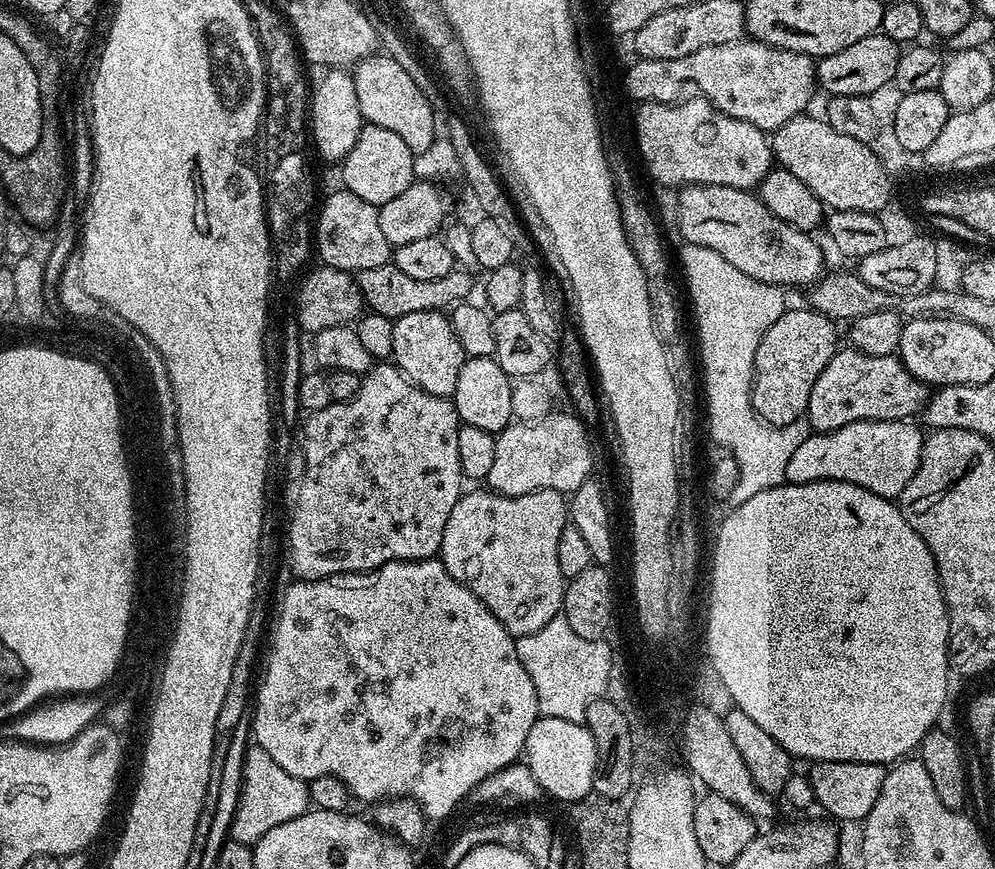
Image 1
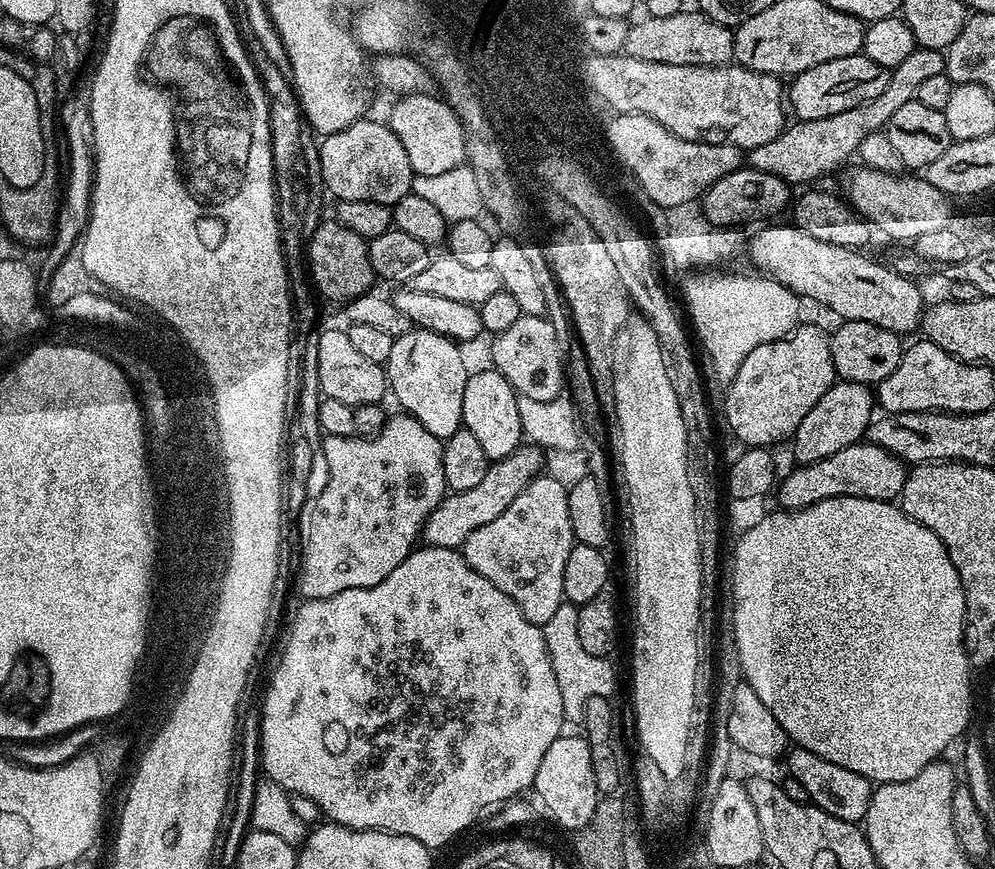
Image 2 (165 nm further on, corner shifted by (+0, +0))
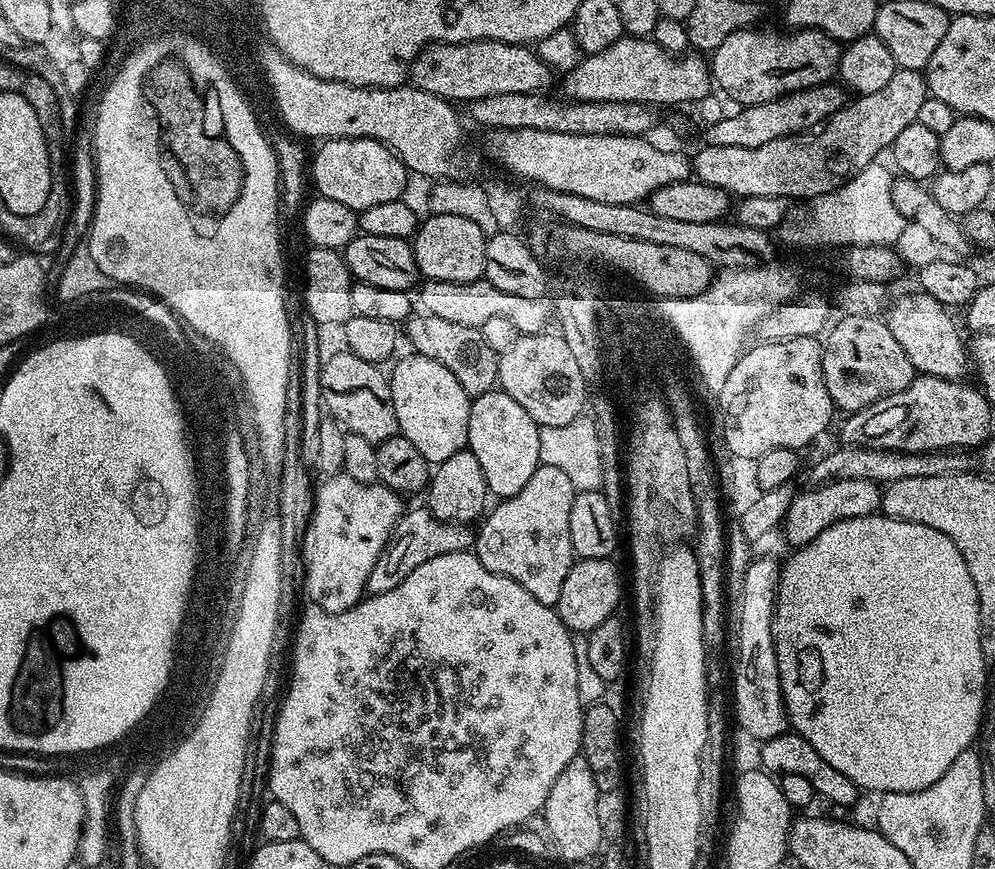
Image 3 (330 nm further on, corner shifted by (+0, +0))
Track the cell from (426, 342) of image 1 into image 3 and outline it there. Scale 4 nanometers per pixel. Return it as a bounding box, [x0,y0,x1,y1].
[388,355,472,466]

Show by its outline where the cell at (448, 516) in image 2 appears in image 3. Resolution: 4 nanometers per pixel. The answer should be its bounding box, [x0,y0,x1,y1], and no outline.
[367,507,474,594]

